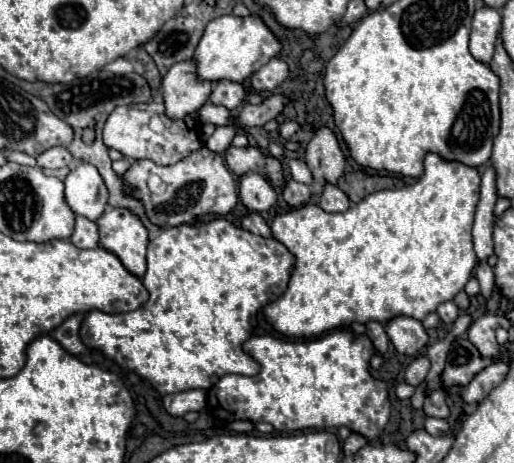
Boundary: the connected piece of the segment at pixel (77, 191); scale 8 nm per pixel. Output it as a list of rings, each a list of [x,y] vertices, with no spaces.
[[[80,164],[66,176],[64,198],[74,214],[88,220],[102,216],[108,206],[108,190],[92,164]]]

